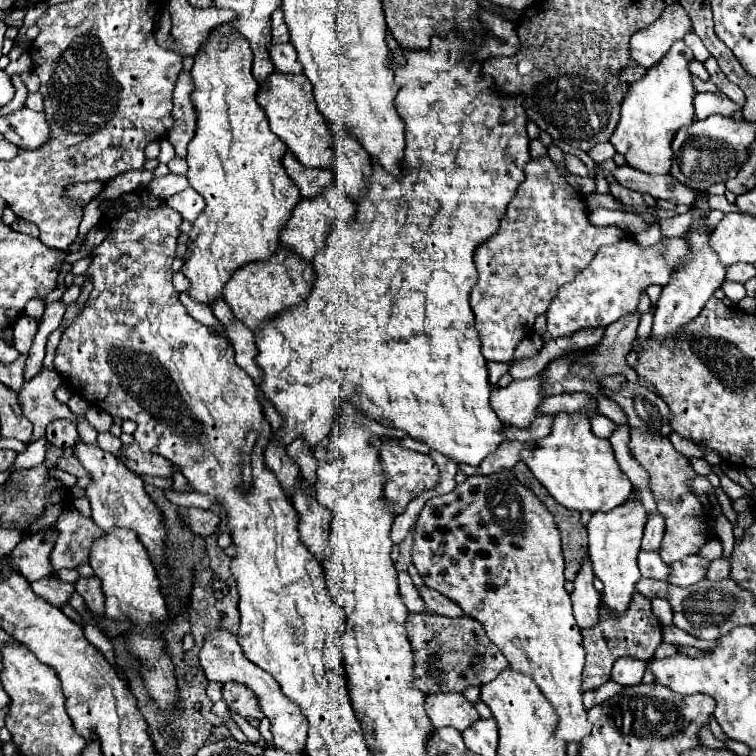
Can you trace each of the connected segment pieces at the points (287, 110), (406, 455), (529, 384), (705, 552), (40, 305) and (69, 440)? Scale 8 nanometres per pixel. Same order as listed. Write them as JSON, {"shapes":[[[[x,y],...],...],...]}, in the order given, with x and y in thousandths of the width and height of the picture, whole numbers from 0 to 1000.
{"shapes":[[[[360,95],[339,122],[341,138],[349,143],[360,175],[389,201],[389,206],[410,222],[439,222],[439,175],[429,153],[423,153],[413,132],[413,111],[402,98]]],[[[505,587],[503,614],[505,614],[505,630],[508,630],[508,659],[513,664],[519,683],[532,680],[542,661],[556,656],[561,648],[577,646],[579,635],[582,635],[579,616],[566,601],[556,601],[556,598],[532,593],[526,587]]],[[[714,497],[701,503],[677,505],[669,513],[653,513],[648,521],[648,534],[664,561],[698,566],[709,553],[709,537],[717,532],[714,524]]],[[[942,712],[942,714],[937,714],[929,725],[926,725],[926,730],[923,730],[929,738],[934,735],[934,741],[947,741],[947,738],[952,738],[955,735],[955,717],[950,714],[950,712]]],[[[45,394],[45,397],[40,397],[40,399],[34,402],[32,413],[34,413],[37,418],[42,418],[42,421],[56,421],[56,415],[58,415],[58,399],[50,397],[50,394]]],[[[71,556],[61,566],[61,579],[74,593],[93,593],[103,582],[101,561],[93,556]]]]}

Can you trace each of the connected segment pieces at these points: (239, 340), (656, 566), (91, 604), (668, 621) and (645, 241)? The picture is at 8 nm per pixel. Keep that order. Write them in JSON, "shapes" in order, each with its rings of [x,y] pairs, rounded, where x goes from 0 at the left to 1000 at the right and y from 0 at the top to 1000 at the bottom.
{"shapes":[[[[310,421],[304,431],[299,431],[299,442],[307,452],[307,460],[312,466],[312,481],[328,492],[328,497],[341,508],[344,505],[344,487],[336,479],[339,471],[339,455],[336,455],[336,439],[325,434],[317,423]]],[[[847,730],[844,751],[852,765],[865,765],[865,767],[881,767],[886,757],[886,749],[873,741],[870,730]]],[[[119,762],[119,765],[103,765],[98,770],[98,778],[101,783],[111,791],[114,802],[122,807],[122,810],[132,810],[138,812],[138,783],[135,783],[135,772],[127,762]]],[[[868,791],[861,794],[862,810],[873,820],[876,828],[889,828],[890,807],[886,796],[880,792]]],[[[866,294],[852,307],[843,310],[843,312],[840,311],[839,316],[843,316],[843,321],[845,321],[849,328],[856,328],[872,320],[874,313],[873,298],[870,294]]]]}

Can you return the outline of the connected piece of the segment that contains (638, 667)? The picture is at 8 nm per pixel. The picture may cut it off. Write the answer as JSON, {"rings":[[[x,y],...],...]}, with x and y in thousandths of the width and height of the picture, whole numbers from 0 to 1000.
{"rings":[[[820,870],[810,884],[810,899],[823,907],[841,907],[849,902],[854,876],[841,870]]]}

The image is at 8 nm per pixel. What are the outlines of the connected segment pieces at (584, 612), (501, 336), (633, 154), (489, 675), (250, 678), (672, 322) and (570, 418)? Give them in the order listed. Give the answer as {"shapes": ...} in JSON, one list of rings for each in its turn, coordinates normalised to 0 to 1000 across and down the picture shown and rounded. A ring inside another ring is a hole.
{"shapes":[[[[772,735],[767,757],[759,765],[759,783],[757,788],[757,804],[759,804],[759,817],[767,831],[780,831],[791,820],[794,810],[794,786],[783,775],[786,767],[786,754],[783,743],[778,735]]],[[[717,206],[701,212],[696,217],[696,238],[688,243],[683,259],[672,267],[669,283],[661,291],[659,307],[635,323],[627,333],[627,349],[632,357],[632,373],[624,384],[622,402],[630,415],[630,439],[635,447],[635,463],[643,476],[651,479],[672,479],[685,458],[685,452],[705,439],[712,418],[722,415],[728,399],[735,394],[741,378],[757,373],[759,365],[780,349],[794,325],[815,323],[825,317],[825,307],[815,299],[791,302],[778,291],[778,275],[765,251],[759,251],[746,225],[728,212],[728,206]]],[[[897,53],[889,58],[884,71],[865,85],[857,98],[833,114],[833,122],[823,138],[820,161],[807,180],[807,190],[817,204],[828,209],[828,220],[841,222],[854,230],[886,230],[889,217],[889,183],[902,169],[918,159],[918,127],[915,103],[910,95],[910,82],[915,79],[913,63]]],[[[542,810],[534,828],[548,862],[545,907],[556,915],[611,915],[619,907],[638,907],[653,899],[667,884],[672,884],[667,865],[646,847],[646,841],[640,841],[635,823],[622,815],[590,817],[566,810]],[[593,828],[598,828],[601,836],[595,836]]],[[[283,833],[275,841],[270,857],[265,860],[265,881],[270,884],[278,902],[291,902],[291,905],[315,902],[315,905],[328,907],[336,915],[336,921],[341,923],[341,934],[347,937],[349,947],[360,958],[357,966],[362,971],[362,984],[370,992],[384,995],[384,997],[397,997],[402,992],[405,974],[407,974],[407,952],[405,952],[405,947],[399,947],[397,937],[373,918],[368,902],[354,889],[349,889],[347,884],[339,884],[339,878],[333,878],[323,868],[323,862],[320,862],[317,852],[312,849],[310,839],[304,839],[302,833]]],[[[921,254],[921,265],[915,270],[915,275],[926,278],[926,288],[918,291],[905,312],[907,323],[910,323],[910,341],[905,341],[897,354],[889,362],[889,370],[876,381],[873,397],[868,402],[868,415],[865,415],[865,434],[862,434],[862,444],[868,450],[881,450],[884,444],[889,444],[892,439],[897,439],[907,426],[913,426],[915,421],[921,421],[931,402],[939,397],[939,392],[944,389],[947,381],[952,381],[952,376],[958,373],[960,365],[960,354],[952,347],[952,341],[942,333],[939,328],[939,312],[942,304],[934,294],[937,283],[939,283],[939,272],[937,272],[937,254]]],[[[738,545],[728,574],[709,582],[704,595],[688,598],[688,606],[738,667],[765,677],[807,677],[836,653],[836,640],[820,622],[807,585],[786,577],[780,556],[767,545]]]]}

